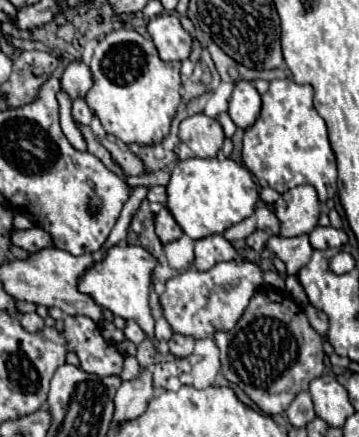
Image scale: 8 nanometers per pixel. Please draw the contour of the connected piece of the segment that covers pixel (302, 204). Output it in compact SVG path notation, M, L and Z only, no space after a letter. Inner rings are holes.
M297 186L281 194L273 204L275 214L281 222L281 236L309 234L319 220L321 204L313 186Z

